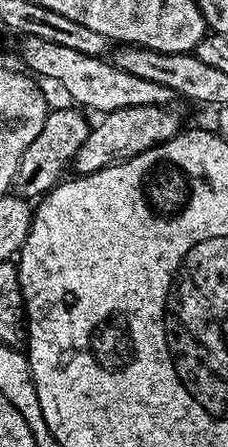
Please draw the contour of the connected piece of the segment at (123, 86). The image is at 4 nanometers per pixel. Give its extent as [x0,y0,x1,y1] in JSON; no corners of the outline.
[17,35,172,113]

